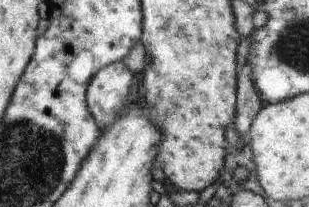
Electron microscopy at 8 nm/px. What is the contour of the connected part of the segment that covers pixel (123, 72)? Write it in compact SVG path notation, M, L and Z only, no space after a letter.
M122 60L104 66L87 87L87 106L99 129L107 128L123 110L130 93L132 73Z

